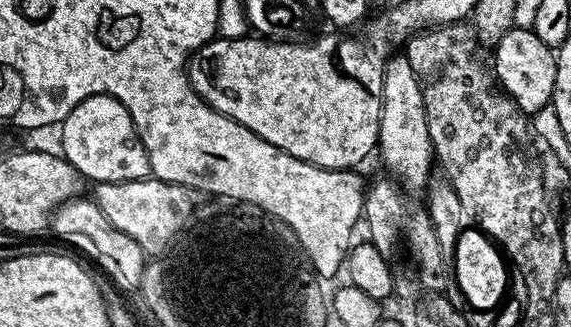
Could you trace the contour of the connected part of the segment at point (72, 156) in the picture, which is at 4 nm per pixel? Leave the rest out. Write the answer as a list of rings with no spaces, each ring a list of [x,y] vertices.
[[[93,95],[80,101],[80,105],[68,113],[63,127],[61,154],[81,173],[83,180],[94,179],[95,184],[123,183],[150,175],[148,153],[140,141],[136,125],[128,109],[110,95]]]

